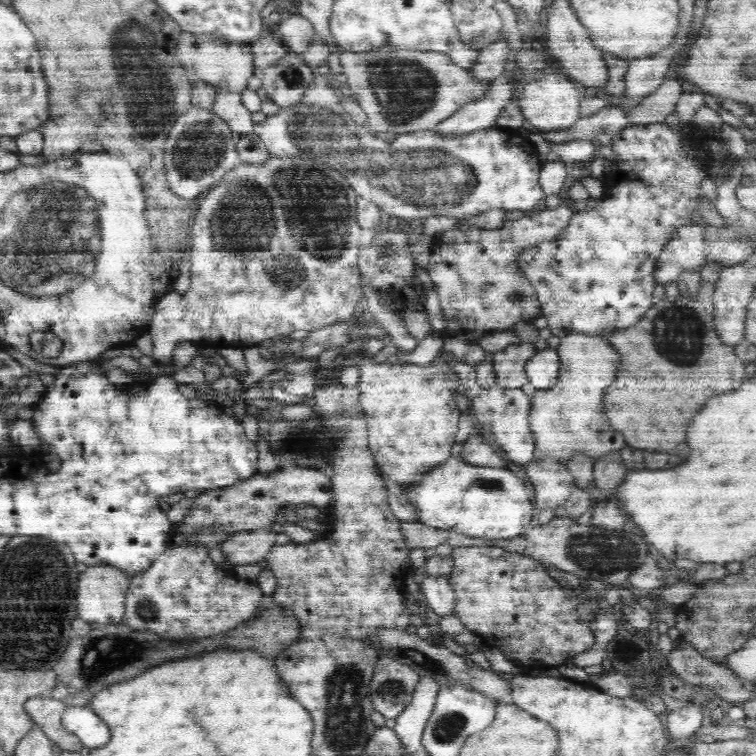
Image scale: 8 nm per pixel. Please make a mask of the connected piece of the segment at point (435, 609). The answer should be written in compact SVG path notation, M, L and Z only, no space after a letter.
M426 575L420 588L426 604L436 616L444 617L454 613L455 592L447 578Z

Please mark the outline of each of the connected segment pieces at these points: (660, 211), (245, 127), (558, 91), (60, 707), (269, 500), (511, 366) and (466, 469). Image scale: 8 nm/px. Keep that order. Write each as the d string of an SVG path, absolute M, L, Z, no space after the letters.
M660 123L655 125L631 125L624 128L622 132L612 136L612 150L616 154L615 165L608 170L604 175L604 195L597 202L596 207L584 211L578 211L573 214L567 227L561 232L554 241L542 241L536 247L530 247L526 251L518 254L518 263L520 263L521 271L525 274L528 281L534 287L536 298L539 302L539 310L548 321L548 328L551 333L558 338L566 336L570 332L592 333L598 335L607 334L618 331L618 328L624 329L628 326L636 324L638 320L646 314L647 309L652 306L652 298L654 291L650 288L654 286L655 263L660 256L662 250L669 240L672 240L678 230L682 226L690 226L692 214L698 213L698 200L702 198L703 192L700 184L704 178L704 171L698 164L696 152L708 152L706 146L698 146L694 144L692 148L688 148L684 142L680 142L680 133L678 130L671 130L670 126L660 126Z
M220 91L215 98L213 111L224 119L232 133L240 136L252 132L252 112L242 105L241 93Z
M545 74L540 79L527 83L518 96L520 110L530 125L539 132L566 131L580 120L582 96L576 89L575 81L562 74Z
M36 696L25 702L25 708L32 715L35 726L42 729L45 735L53 742L58 751L76 753L83 748L80 739L70 734L61 725L61 716L67 704L52 696Z
M290 466L269 476L256 474L230 487L202 491L194 499L192 510L184 516L184 524L182 521L176 524L175 534L183 536L184 527L199 529L200 526L212 523L226 525L227 530L234 532L234 535L243 531L258 531L261 530L260 528L265 528L266 531L269 530L268 528L273 530L272 523L276 520L275 515L281 509L290 506L295 508L302 504L325 510L330 507L334 498L332 480L324 472L307 467Z
M522 340L493 353L491 366L494 367L495 384L504 388L521 389L527 383L526 362L537 351L532 342Z
M451 456L440 467L434 467L420 485L406 489L406 496L408 502L419 511L414 521L436 530L453 531L472 538L494 541L511 540L526 535L531 526L533 506L528 490L518 474L506 468L468 464L461 456Z

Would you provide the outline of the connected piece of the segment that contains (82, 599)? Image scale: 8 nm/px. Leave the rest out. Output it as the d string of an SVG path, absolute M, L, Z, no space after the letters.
M112 566L87 567L78 578L78 614L88 623L120 624L131 576Z

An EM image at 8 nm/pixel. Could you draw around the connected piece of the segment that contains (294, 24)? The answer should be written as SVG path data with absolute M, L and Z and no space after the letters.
M287 15L278 24L279 40L288 45L290 53L301 55L315 39L310 21L304 17Z

